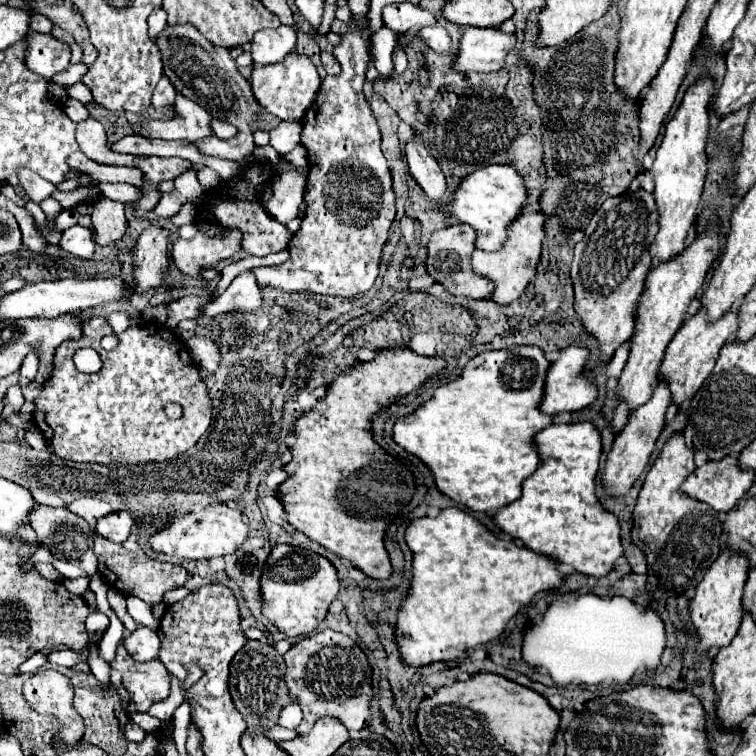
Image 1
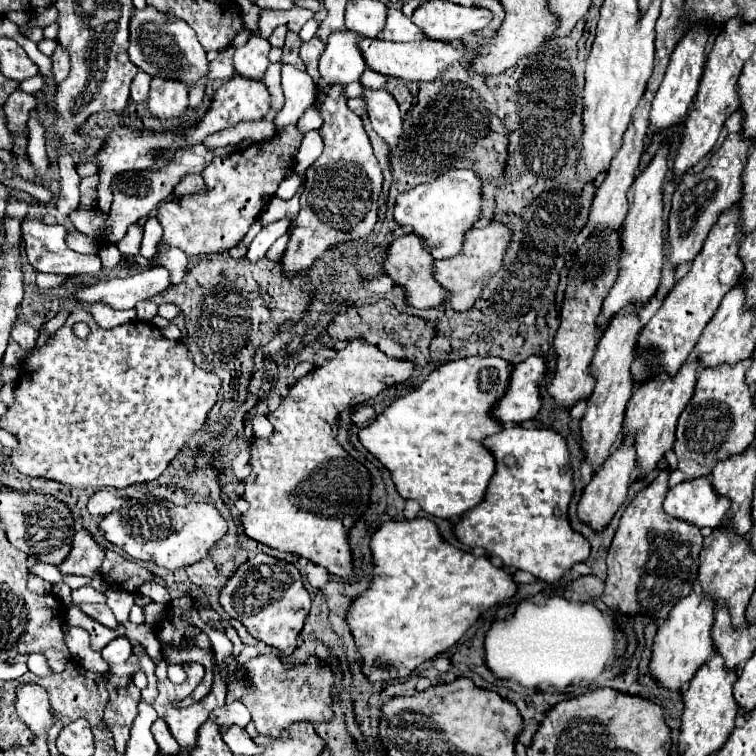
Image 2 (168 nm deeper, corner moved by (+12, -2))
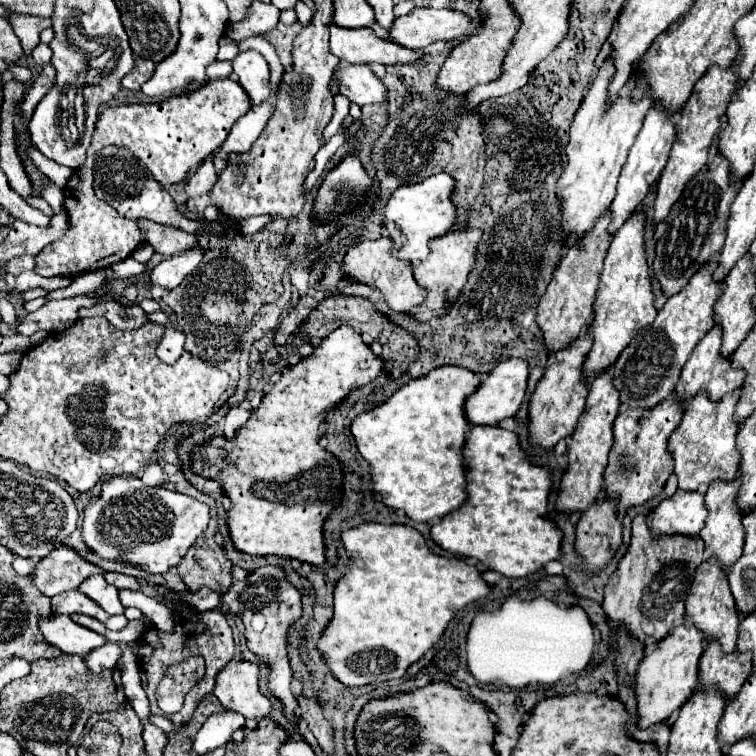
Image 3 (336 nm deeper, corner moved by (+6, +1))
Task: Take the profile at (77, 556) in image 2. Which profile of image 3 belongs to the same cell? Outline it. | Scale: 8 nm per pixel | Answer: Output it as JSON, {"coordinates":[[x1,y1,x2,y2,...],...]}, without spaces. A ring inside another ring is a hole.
{"coordinates":[[60,546,38,562,30,580,44,596,56,596,66,590,76,590,94,574,104,574,104,570,82,560,72,548]]}

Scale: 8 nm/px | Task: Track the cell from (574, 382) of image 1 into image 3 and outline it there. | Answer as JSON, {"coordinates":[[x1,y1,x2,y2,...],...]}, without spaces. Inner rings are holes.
{"coordinates":[[512,358,512,360,504,360,498,366,494,366,488,376,484,376,478,384,478,388,466,398,464,402,464,412,466,412,466,420,470,424,486,424,486,426,494,426,504,418,510,418,518,412,524,394,526,394,526,382,528,382,528,364,520,358]]}

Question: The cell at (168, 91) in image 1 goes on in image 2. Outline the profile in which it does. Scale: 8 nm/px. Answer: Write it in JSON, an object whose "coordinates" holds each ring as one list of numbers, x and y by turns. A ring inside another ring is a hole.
{"coordinates":[[138,71,136,79,132,81,132,99,134,99,136,103,142,103,142,101,146,101,146,99,148,99,150,81,152,81,152,77,150,77,148,73]]}

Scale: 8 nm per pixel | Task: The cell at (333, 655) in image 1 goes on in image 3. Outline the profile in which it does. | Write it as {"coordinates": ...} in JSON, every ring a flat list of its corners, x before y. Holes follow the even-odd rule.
{"coordinates":[[232,660,218,672,214,696,226,710,240,712,244,718,266,718,270,698,258,690,258,674,256,664]]}

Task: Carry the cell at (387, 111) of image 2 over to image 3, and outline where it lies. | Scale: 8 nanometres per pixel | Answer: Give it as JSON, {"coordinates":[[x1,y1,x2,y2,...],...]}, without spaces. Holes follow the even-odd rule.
{"coordinates":[[338,64,332,80,338,82,338,94,346,96,350,102,364,106,364,104,376,104,376,102,386,102,388,90,374,76,374,72,368,66,358,66,358,64]]}

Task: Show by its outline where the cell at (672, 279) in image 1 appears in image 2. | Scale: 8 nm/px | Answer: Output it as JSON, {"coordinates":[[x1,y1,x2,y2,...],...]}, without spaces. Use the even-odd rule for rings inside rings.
{"coordinates":[[628,305,608,323,608,327,604,329,602,339,598,343,594,361,592,361,592,373,596,375,598,381,592,391,592,399,588,401,588,409,582,417,580,429,582,429,582,437,586,439,584,451,586,451,586,457,592,459,594,471,602,465,602,461,610,455,610,449,614,447,614,443,618,443,622,437,626,405,628,405,632,389,634,389,630,367,636,359,638,337,644,329,644,325,640,323,640,311,642,311,642,307]]}

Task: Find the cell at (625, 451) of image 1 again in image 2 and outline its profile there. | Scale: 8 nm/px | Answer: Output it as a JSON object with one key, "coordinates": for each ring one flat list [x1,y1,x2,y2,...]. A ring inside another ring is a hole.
{"coordinates":[[622,437,620,445,610,453,610,457,600,465,600,469,594,473,590,483,586,485,582,499,578,503,578,517,588,523,592,529,604,529,614,513,620,509,620,505,626,499,628,485,632,481,632,473,636,469,636,449,634,449,634,437]]}

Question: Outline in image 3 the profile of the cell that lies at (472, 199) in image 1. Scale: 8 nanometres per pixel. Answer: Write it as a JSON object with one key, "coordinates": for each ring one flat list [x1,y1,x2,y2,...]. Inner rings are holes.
{"coordinates":[[440,172,426,178,424,182,400,186,390,194,388,204,384,208,382,228,388,230,394,258,410,260,410,262,422,260,422,256,426,256,428,242,434,236,444,236,452,228,456,218,456,206,450,200,452,188,454,188,454,180,444,172]]}

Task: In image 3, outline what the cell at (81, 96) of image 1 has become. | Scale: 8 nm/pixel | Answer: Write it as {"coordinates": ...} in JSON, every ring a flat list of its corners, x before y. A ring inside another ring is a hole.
{"coordinates":[[10,64,8,66,8,70,14,74,14,80,18,80,18,82,24,82,24,84,28,84,30,82,30,70,26,68,26,66,20,66,20,64]]}

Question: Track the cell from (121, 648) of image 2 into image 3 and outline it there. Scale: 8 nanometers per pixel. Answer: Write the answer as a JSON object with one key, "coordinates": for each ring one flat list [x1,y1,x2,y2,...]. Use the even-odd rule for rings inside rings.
{"coordinates":[[106,642,104,646,98,646,98,648,94,648,92,652,88,652,88,654,84,656,84,662,86,662,88,672,98,674,100,670,116,668,118,658,120,658,120,648,118,648,118,644]]}

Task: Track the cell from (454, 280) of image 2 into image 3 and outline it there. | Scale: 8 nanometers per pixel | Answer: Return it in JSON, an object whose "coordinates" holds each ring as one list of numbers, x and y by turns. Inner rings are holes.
{"coordinates":[[466,228,466,230,454,230,454,232,448,232,444,236,438,236,430,242,430,254,424,260,412,264,414,280,422,288,426,288,426,292,428,292,426,300,418,308,412,310,414,320,430,322,432,320,430,314,432,316,442,316,450,308,450,304,458,298,458,292,462,290,462,286,468,280,470,268,474,268,474,256,478,254,476,244,480,240,480,234,482,232,478,232,478,230]]}

